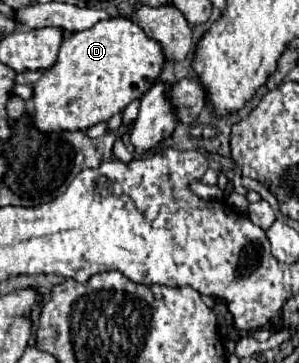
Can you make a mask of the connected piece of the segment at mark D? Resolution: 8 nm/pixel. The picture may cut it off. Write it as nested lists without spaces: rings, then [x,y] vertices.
[[[111,17],[95,23],[87,31],[69,33],[63,39],[57,63],[47,69],[33,85],[33,119],[39,131],[87,131],[89,127],[109,121],[121,113],[133,99],[141,99],[157,81],[165,65],[161,43],[149,39],[143,29],[129,17]]]

